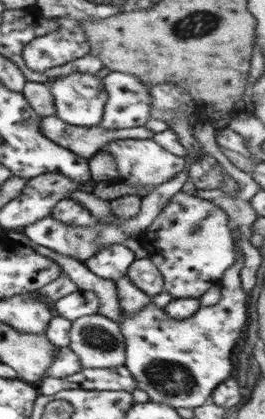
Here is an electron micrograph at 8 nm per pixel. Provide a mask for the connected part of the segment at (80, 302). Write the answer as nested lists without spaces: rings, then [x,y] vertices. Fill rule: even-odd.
[[[76,290],[54,301],[52,309],[56,316],[64,317],[68,321],[86,317],[88,315],[98,315],[100,311],[100,302],[92,291]]]

